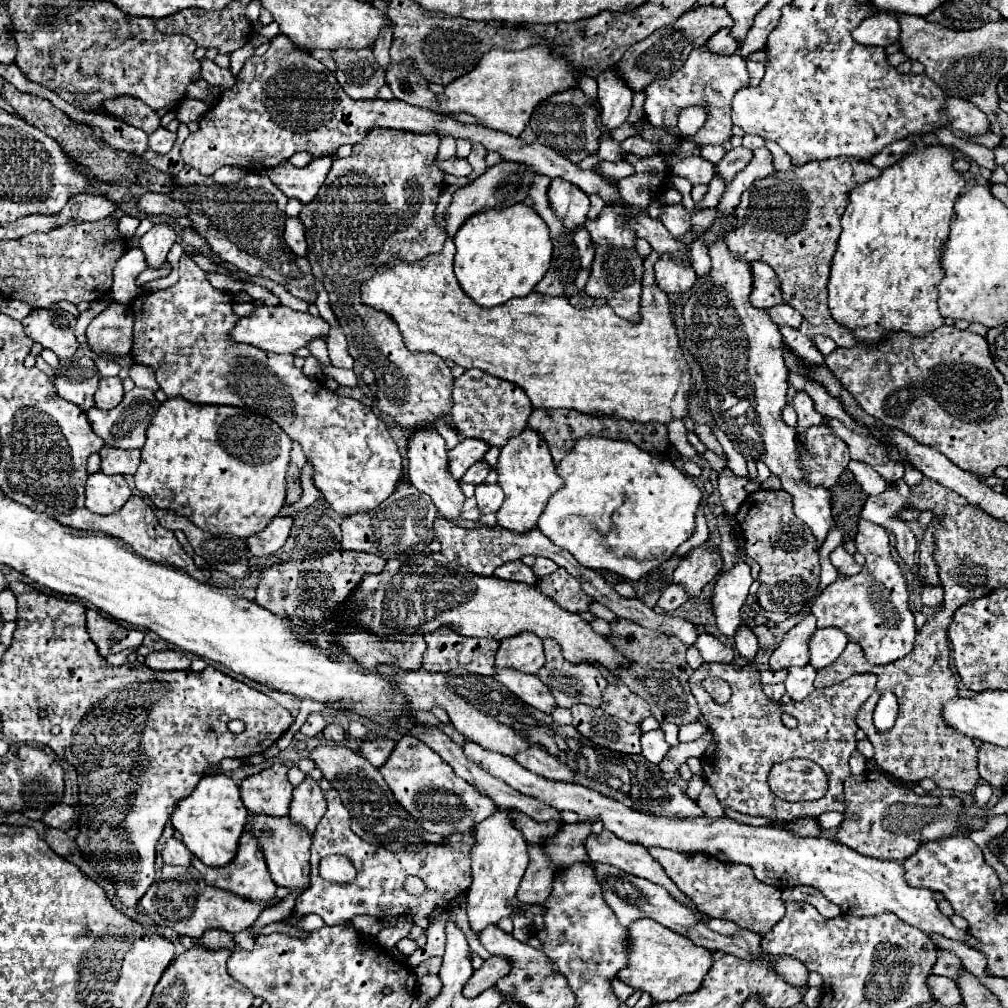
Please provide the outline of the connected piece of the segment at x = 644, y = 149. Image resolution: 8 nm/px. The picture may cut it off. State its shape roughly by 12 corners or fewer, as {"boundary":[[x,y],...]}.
{"boundary":[[641,136],[621,142],[625,152],[640,157],[660,152],[657,144]]}

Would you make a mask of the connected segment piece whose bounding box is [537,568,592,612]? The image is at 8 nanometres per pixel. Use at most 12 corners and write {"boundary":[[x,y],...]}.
{"boundary":[[564,568],[540,578],[540,592],[570,612],[584,612],[592,598]]}

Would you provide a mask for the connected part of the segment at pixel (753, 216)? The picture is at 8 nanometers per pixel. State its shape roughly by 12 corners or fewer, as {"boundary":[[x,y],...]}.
{"boundary":[[814,160],[756,180],[724,234],[780,278],[814,340],[860,340],[828,308],[848,192],[880,170]]}

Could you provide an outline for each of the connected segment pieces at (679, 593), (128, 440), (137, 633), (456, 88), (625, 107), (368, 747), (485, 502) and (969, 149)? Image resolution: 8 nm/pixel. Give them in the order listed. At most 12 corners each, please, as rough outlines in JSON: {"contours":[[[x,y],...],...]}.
{"contours":[[[670,584],[660,596],[658,606],[666,612],[676,610],[688,600],[688,590]],[[132,388],[112,410],[86,412],[116,448],[142,448],[160,402]],[[86,610],[86,626],[106,658],[140,646],[144,632],[120,626],[96,610]],[[496,48],[436,94],[520,136],[534,106],[570,88],[568,64],[544,48]],[[620,76],[598,78],[602,130],[598,142],[612,138],[632,108],[632,90]],[[392,738],[364,742],[362,754],[372,766],[380,766],[392,754]],[[498,484],[476,486],[476,502],[484,514],[498,512],[504,492]],[[958,140],[956,148],[976,164],[996,170],[994,152],[986,146]]]}

